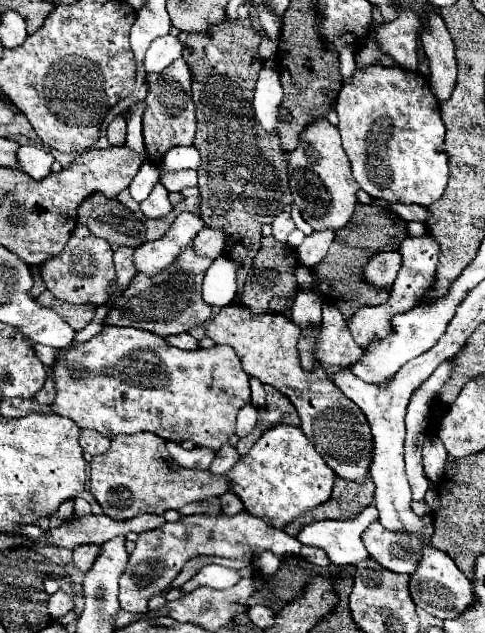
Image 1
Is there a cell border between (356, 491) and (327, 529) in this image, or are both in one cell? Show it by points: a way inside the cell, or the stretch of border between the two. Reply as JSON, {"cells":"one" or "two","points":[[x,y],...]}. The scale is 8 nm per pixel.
{"cells":"two","points":[[296,537],[304,526],[317,521],[329,519],[353,520],[362,513],[362,510],[365,510],[373,503]]}

